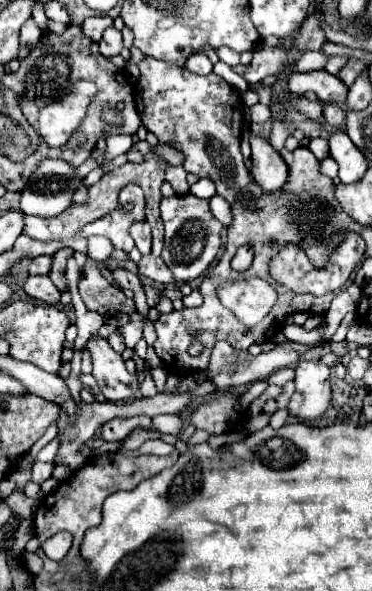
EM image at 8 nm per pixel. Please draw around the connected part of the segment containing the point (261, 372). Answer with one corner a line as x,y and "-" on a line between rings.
219,341
215,343
213,351
211,351
211,359
209,359
209,365
205,369
205,377
219,389
219,391
225,391
229,387
237,387
237,385
249,385
253,381
259,381
259,379
267,379
275,369
281,369
281,367
295,367
299,361
299,355
289,349
289,347
275,347
273,351
269,353
261,353
261,355
251,355
249,351
237,351
233,349
229,343
225,341

